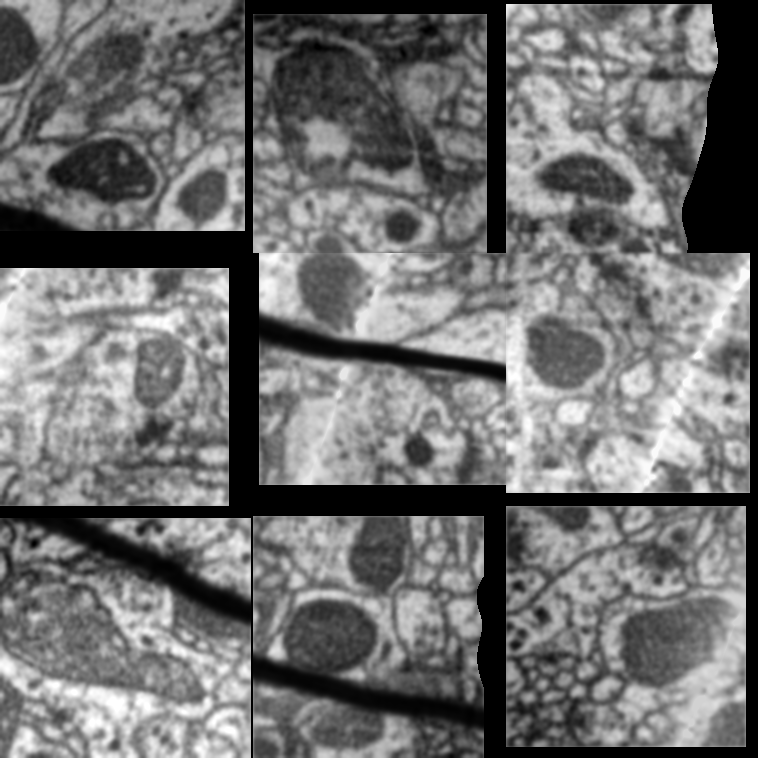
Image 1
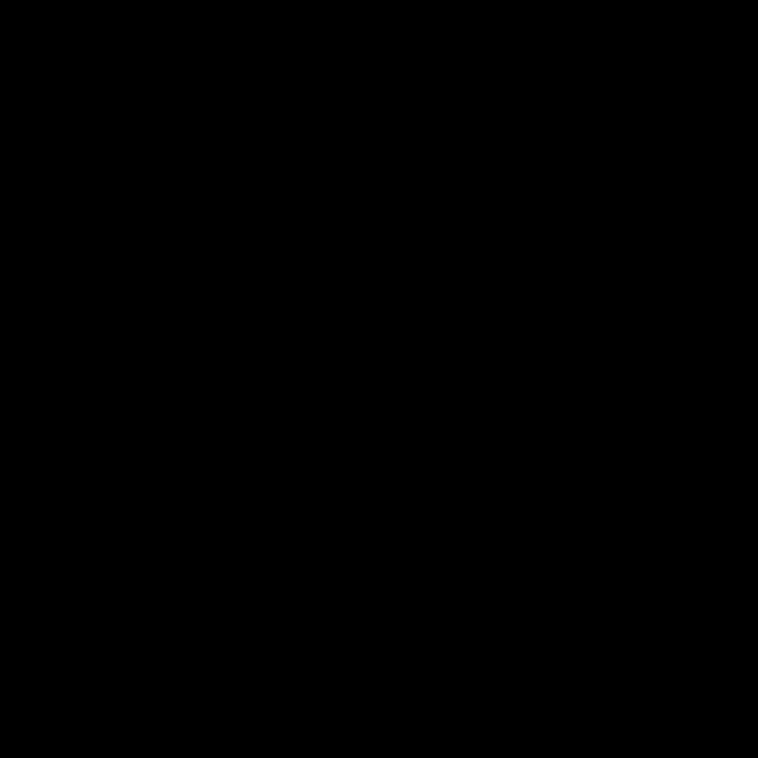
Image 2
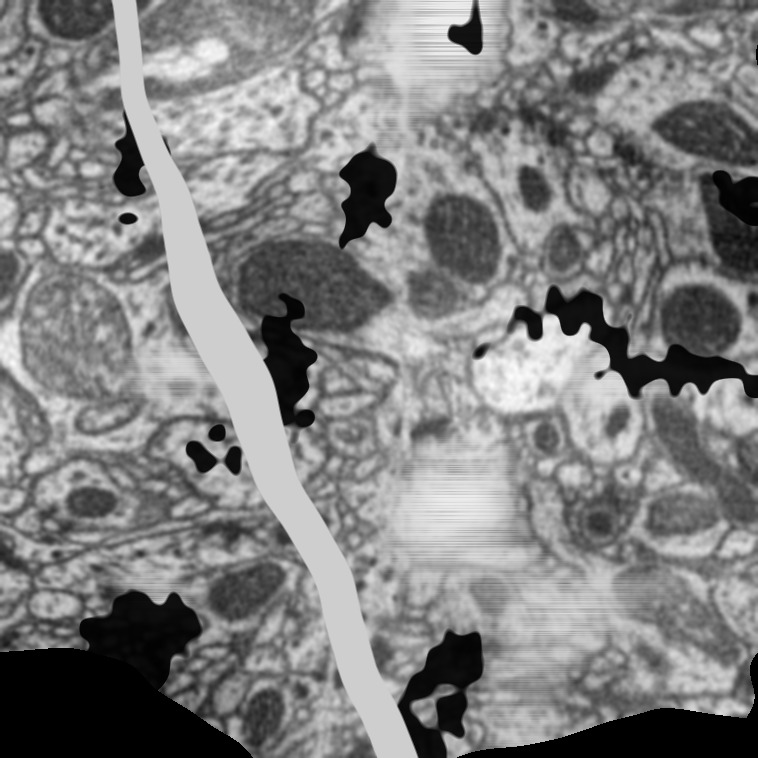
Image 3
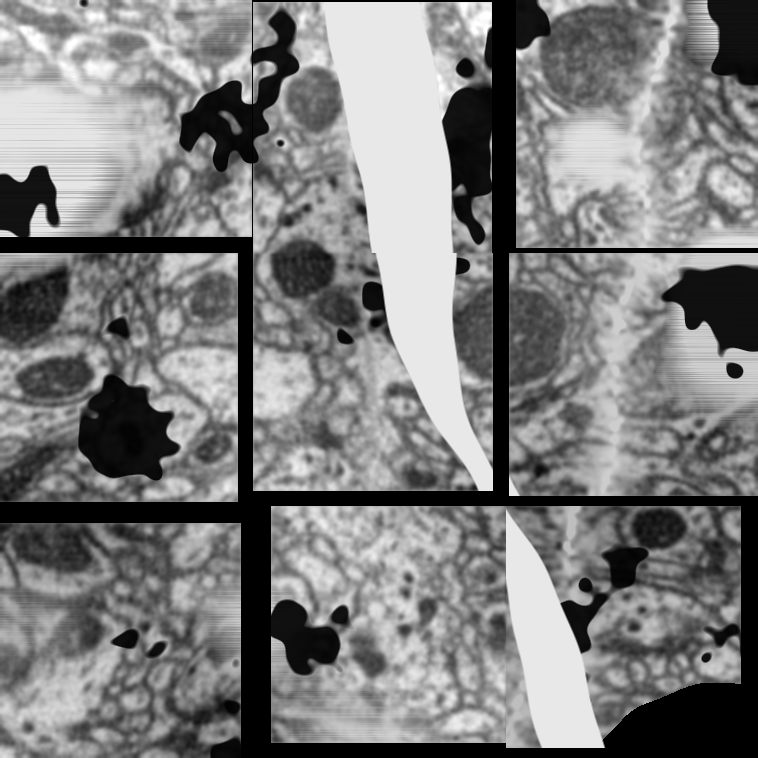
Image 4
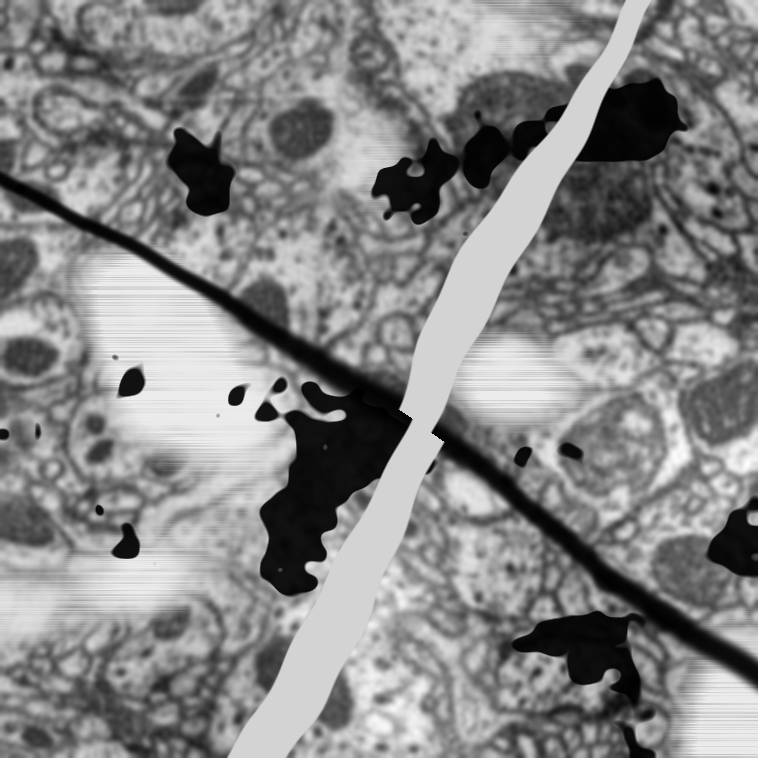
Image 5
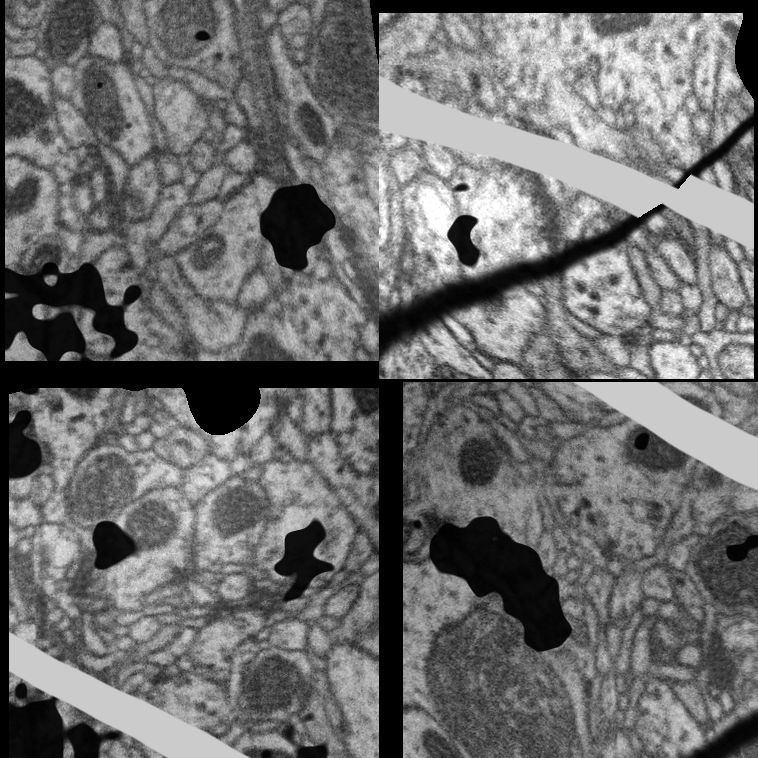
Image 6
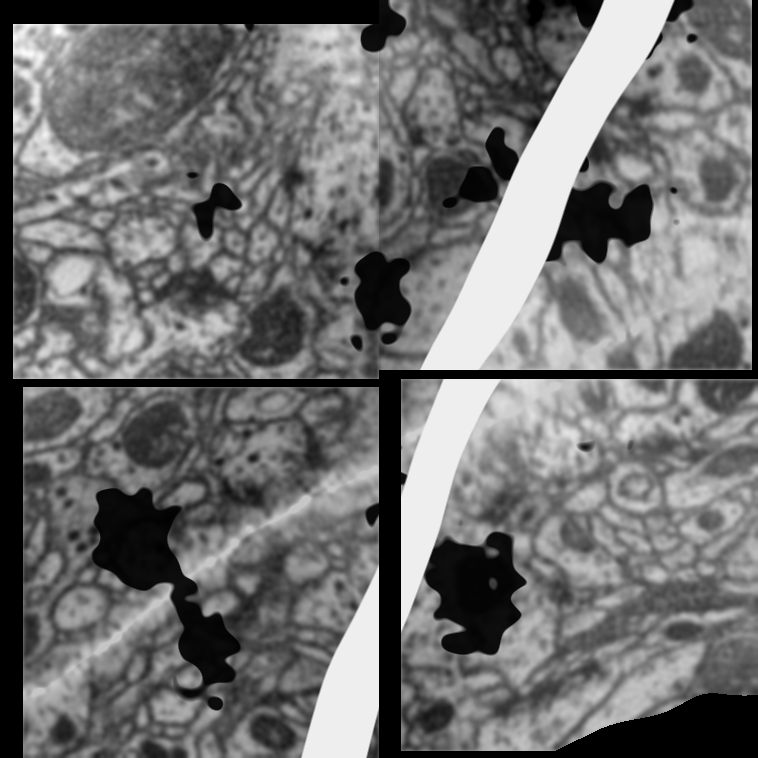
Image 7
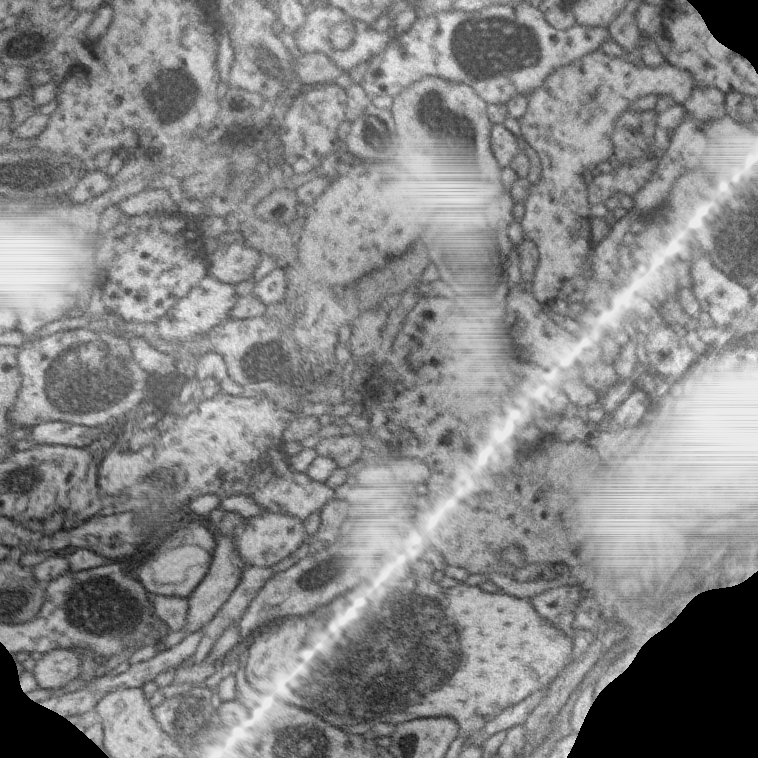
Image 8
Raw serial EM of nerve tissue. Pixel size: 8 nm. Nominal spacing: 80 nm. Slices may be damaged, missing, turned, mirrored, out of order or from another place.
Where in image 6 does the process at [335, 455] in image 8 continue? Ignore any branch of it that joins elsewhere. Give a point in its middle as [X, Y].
[656, 584]

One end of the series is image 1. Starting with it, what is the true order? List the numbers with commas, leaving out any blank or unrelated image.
1, 3, 4, 5, 6, 7, 8

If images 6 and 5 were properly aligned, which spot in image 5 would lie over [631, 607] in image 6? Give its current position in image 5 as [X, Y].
[426, 300]

